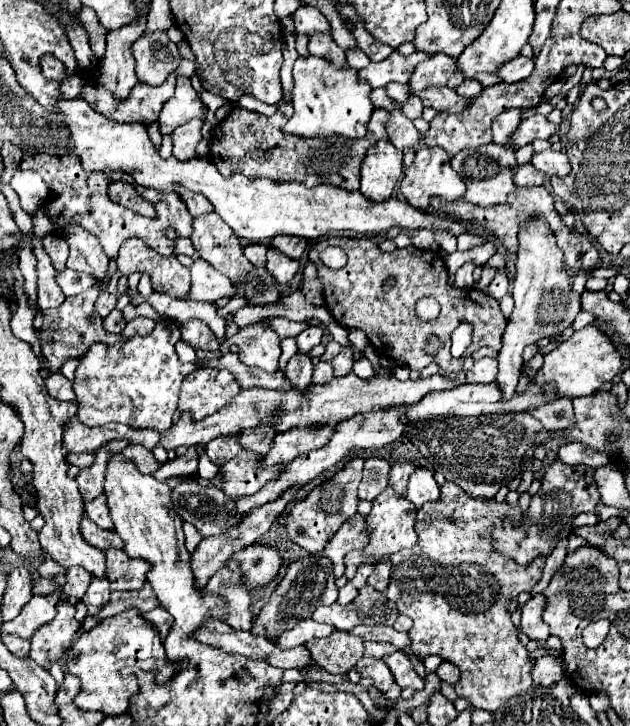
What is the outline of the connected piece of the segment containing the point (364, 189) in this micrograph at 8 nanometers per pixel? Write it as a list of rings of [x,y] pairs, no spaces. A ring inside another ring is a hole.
[[[388,140],[376,142],[368,148],[362,166],[360,192],[374,202],[384,202],[392,196],[392,190],[402,176],[402,152]]]

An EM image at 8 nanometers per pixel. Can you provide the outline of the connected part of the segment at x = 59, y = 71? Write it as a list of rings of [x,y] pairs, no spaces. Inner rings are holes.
[[[46,54],[40,64],[42,64],[42,74],[44,74],[46,78],[50,78],[50,80],[64,80],[64,78],[66,78],[66,74],[64,74],[64,64],[62,64],[60,60],[52,58],[52,54]]]

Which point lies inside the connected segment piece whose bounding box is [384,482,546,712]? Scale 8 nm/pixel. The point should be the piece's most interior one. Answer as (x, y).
(461, 613)

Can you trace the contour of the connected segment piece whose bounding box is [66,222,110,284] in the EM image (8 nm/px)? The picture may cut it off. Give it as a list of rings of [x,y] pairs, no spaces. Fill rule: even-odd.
[[[70,222],[66,226],[66,232],[68,232],[66,242],[70,246],[68,268],[94,276],[96,284],[104,282],[108,278],[110,260],[104,254],[104,250],[100,248],[100,242],[92,234],[88,234],[80,226],[76,226],[74,222]]]

